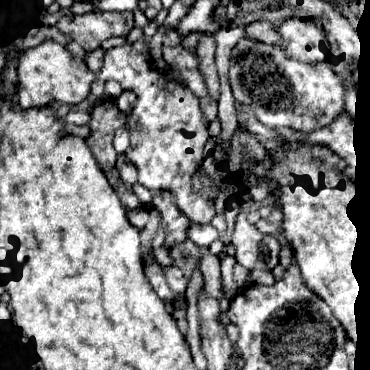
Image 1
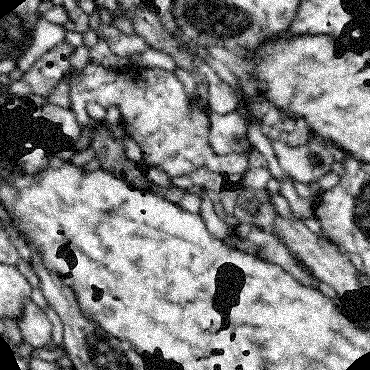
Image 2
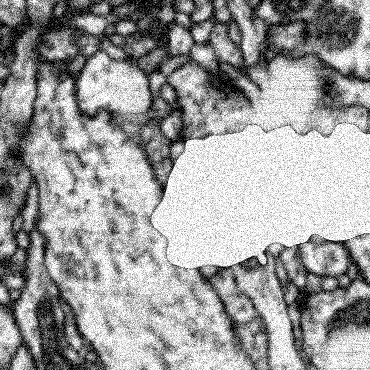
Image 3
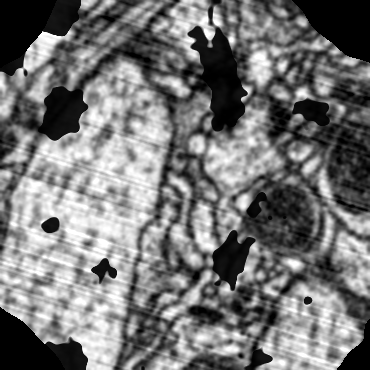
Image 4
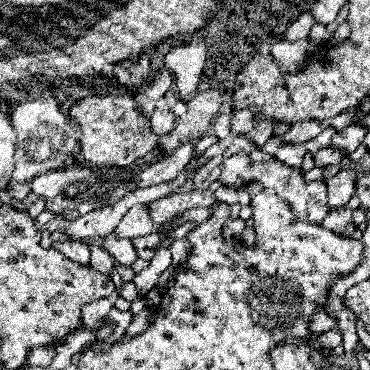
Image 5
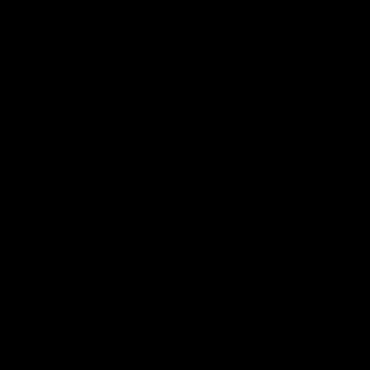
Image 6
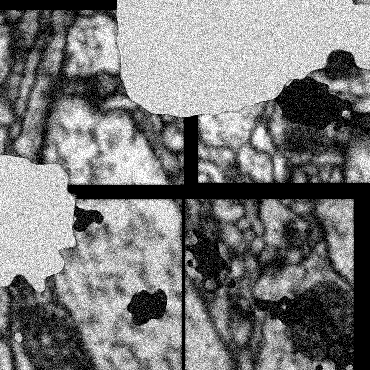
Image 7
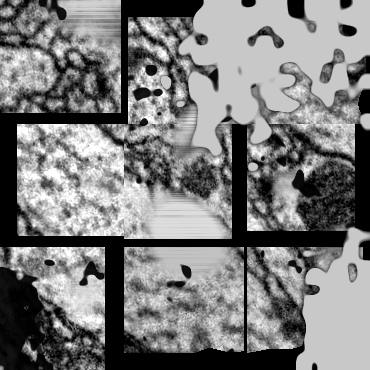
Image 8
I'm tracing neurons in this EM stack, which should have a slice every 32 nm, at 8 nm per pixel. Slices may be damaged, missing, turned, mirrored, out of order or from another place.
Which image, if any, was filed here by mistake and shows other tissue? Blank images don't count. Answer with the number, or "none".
5

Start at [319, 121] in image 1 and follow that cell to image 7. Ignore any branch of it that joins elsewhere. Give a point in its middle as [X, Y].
[342, 56]

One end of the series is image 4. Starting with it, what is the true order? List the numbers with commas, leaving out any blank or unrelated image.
4, 7, 1, 2, 8, 3

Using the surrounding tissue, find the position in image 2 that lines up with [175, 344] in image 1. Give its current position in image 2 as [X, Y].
[292, 285]

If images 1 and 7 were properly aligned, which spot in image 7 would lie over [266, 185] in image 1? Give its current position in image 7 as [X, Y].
[325, 150]

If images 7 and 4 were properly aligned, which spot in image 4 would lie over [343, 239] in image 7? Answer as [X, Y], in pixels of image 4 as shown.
[278, 338]

